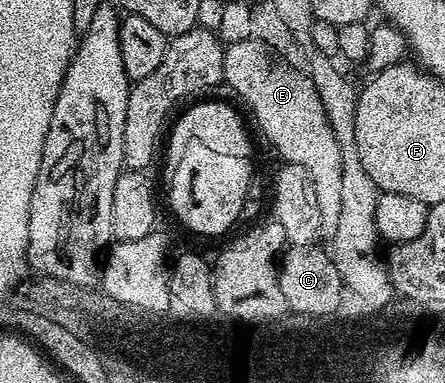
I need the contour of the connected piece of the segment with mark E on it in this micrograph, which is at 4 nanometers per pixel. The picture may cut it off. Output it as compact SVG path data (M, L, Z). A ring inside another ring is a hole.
M256 39L238 41L227 45L223 51L223 81L231 84L241 96L247 100L255 121L267 141L283 156L284 162L300 165L309 171L313 179L313 191L317 191L317 208L321 211L322 232L334 234L337 227L337 215L341 215L341 169L343 152L333 133L333 127L325 113L325 107L313 87L310 76L306 72L298 73L295 69L286 69L283 65L274 65L267 49Z

